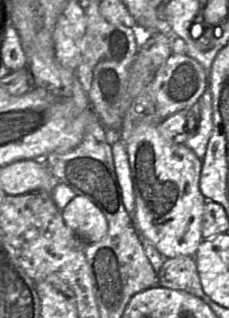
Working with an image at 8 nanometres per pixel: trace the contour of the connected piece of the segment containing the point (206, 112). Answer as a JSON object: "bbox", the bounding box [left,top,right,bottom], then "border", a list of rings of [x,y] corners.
{"bbox":[184,86,213,160],"border":[[[207,86],[199,99],[199,104],[200,118],[198,125],[195,131],[186,138],[184,144],[203,160],[213,130],[212,92],[210,86]]]}

